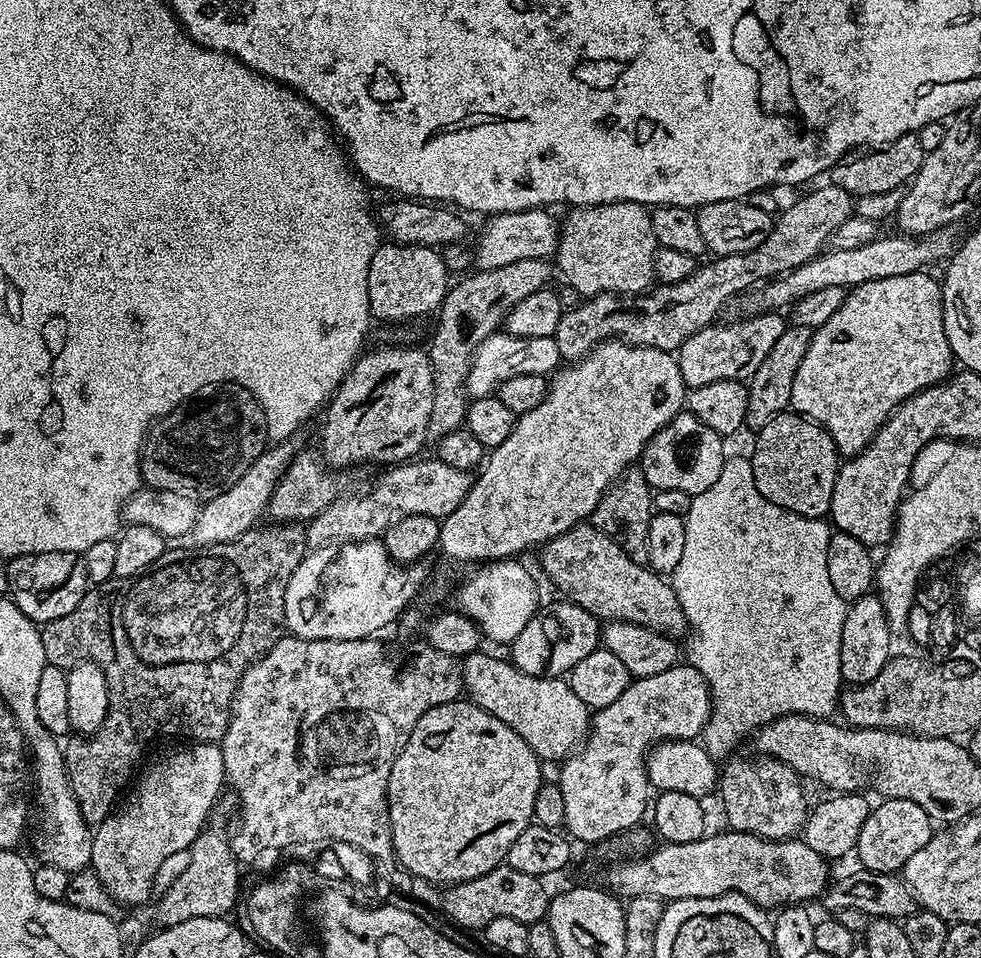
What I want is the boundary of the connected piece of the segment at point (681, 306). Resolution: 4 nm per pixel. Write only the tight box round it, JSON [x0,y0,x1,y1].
[554,183,854,362]

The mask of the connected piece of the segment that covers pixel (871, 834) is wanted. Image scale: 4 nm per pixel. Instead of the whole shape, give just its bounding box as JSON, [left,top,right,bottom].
[855,798,934,873]

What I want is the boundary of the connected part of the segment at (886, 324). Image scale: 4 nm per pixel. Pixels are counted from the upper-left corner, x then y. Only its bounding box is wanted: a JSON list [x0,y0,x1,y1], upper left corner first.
[791,270,954,458]

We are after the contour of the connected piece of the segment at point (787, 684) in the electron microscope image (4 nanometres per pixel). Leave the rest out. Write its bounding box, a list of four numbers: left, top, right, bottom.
[670,455,849,758]

